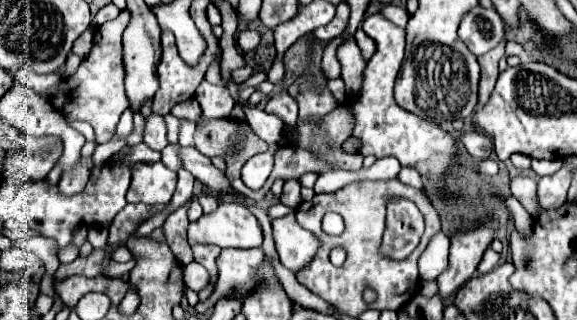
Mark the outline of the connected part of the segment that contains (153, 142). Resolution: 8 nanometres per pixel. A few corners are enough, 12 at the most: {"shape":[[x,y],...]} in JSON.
{"shape":[[147,116],[143,142],[151,150],[167,146],[165,122]]}

